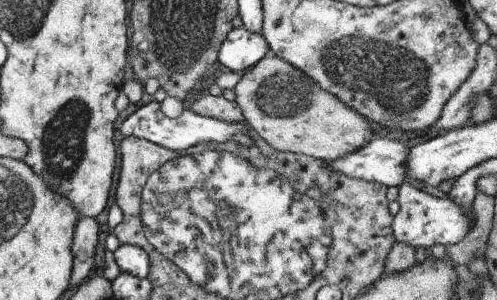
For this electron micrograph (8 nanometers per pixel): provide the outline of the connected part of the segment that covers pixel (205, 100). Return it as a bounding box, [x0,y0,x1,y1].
[189,94,245,124]

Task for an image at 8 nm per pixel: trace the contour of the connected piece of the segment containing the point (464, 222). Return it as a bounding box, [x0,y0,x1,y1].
[392,183,479,250]

